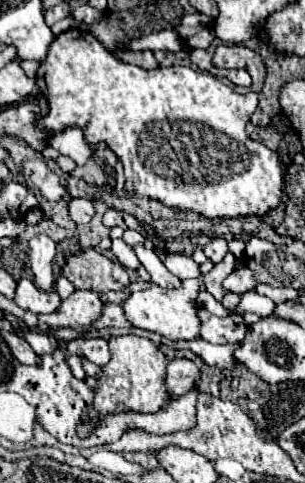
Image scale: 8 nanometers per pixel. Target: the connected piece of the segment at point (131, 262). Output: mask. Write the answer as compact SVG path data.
M114 239L112 241L112 253L114 253L116 261L122 263L126 269L138 269L140 267L140 261L138 261L136 253L132 251L130 245L124 243L124 239Z

